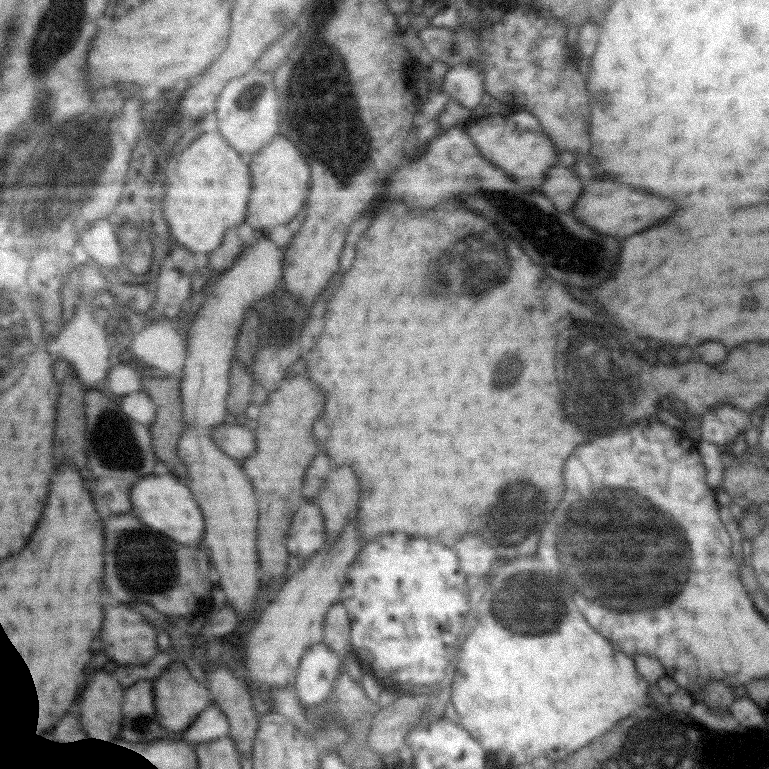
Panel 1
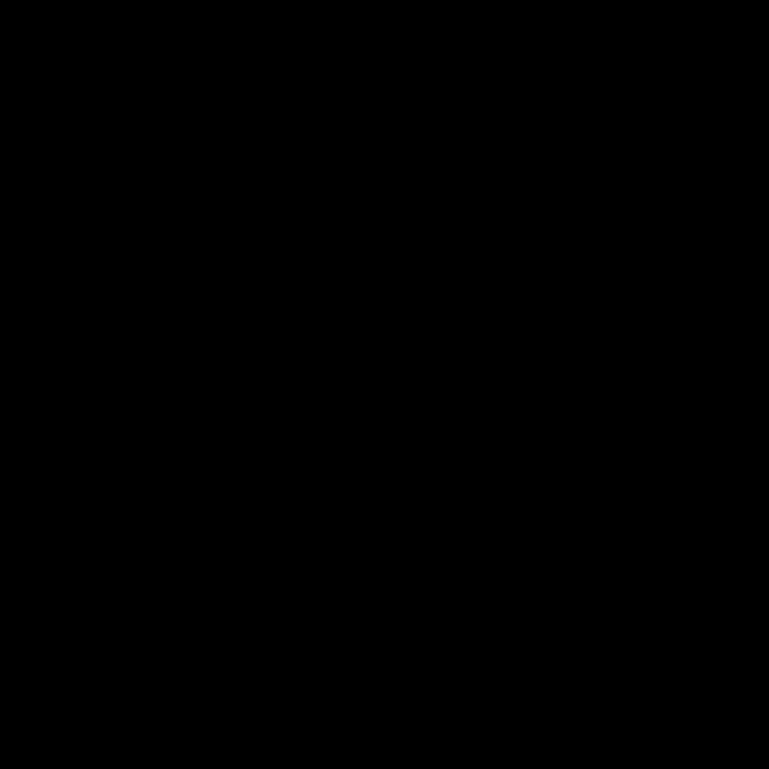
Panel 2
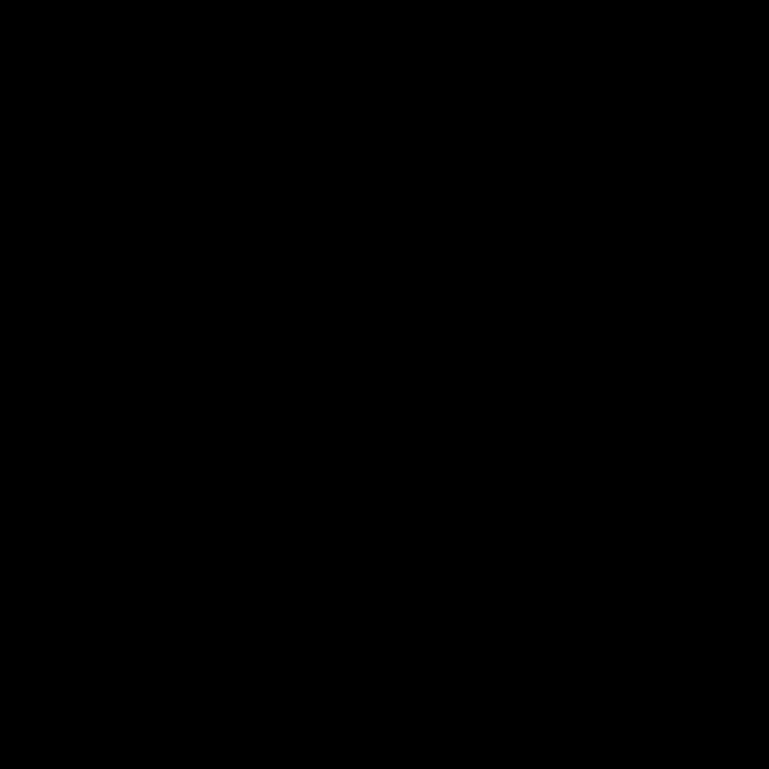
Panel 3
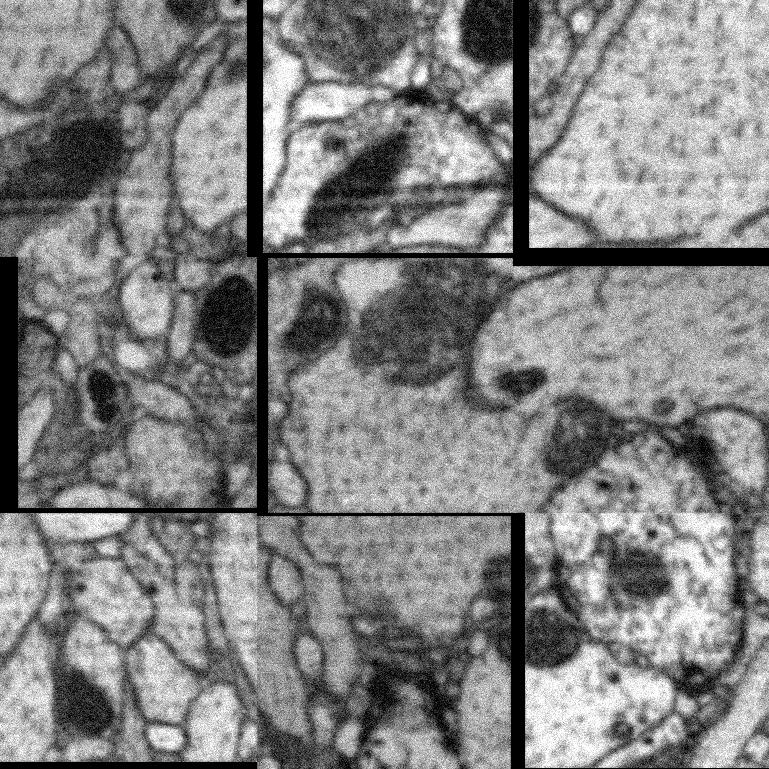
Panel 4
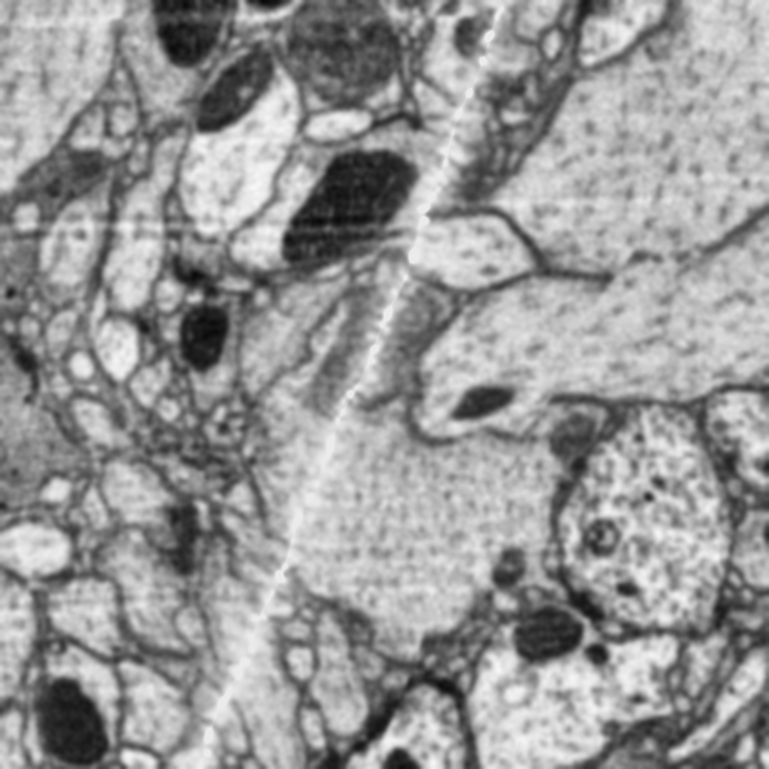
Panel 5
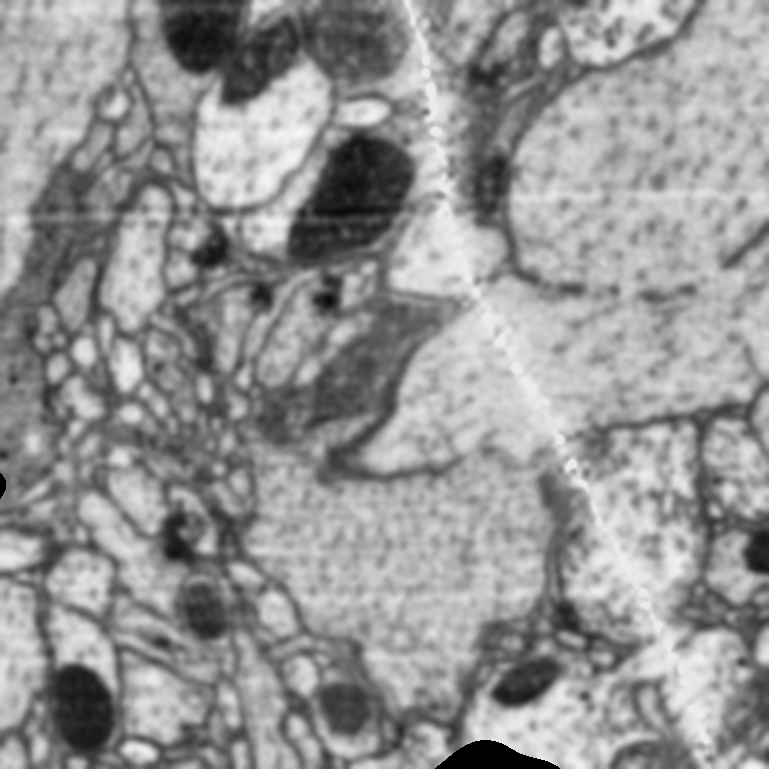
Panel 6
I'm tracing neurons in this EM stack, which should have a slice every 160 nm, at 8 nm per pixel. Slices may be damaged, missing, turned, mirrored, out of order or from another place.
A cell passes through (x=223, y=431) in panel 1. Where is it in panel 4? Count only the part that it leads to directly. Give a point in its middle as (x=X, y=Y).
(x=160, y=400)

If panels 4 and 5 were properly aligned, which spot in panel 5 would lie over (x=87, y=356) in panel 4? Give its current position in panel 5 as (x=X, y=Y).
(x=61, y=382)

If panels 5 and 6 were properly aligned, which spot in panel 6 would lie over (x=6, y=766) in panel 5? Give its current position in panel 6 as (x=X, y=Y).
(x=18, y=753)

